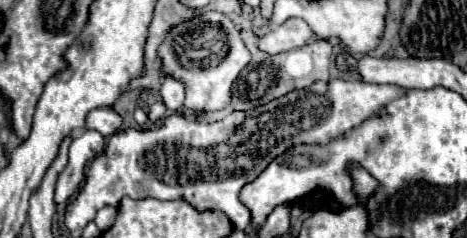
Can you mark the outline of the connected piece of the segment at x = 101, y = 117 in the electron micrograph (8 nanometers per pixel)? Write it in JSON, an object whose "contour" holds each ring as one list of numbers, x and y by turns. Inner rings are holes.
{"contour":[[111,106,91,110,87,116,87,128,93,128,93,130,101,132,103,136,115,134,121,128,121,124,123,124,121,114,117,114]]}

